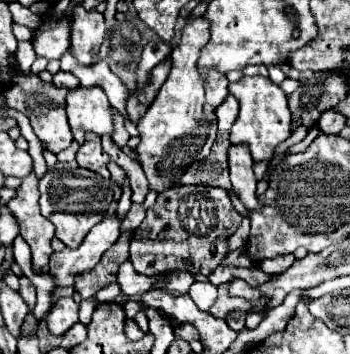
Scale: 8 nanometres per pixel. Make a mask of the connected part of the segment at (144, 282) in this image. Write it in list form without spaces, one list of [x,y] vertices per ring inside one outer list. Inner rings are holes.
[[[125,261],[125,263],[119,267],[117,283],[121,285],[121,291],[123,291],[125,295],[139,295],[139,293],[151,291],[153,279],[151,279],[151,277],[145,277],[145,275],[139,275],[139,273],[133,269],[133,265],[131,265],[129,261]]]

